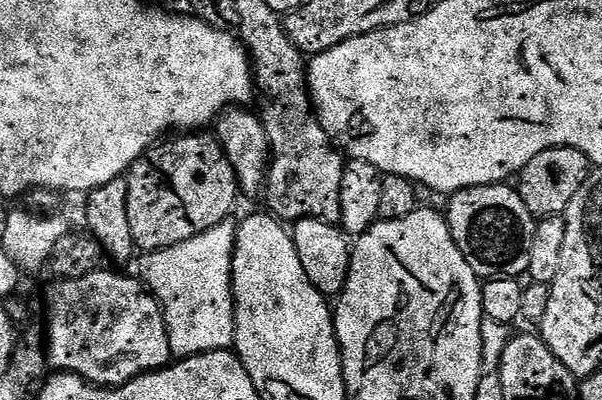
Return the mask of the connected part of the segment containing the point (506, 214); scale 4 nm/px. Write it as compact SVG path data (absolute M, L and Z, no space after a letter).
M511 183L464 188L460 192L452 192L450 199L452 201L448 204L446 219L452 240L481 281L506 278L507 276L520 278L529 271L530 252L533 249L538 220L537 217L530 214L526 202L522 202L519 191Z

